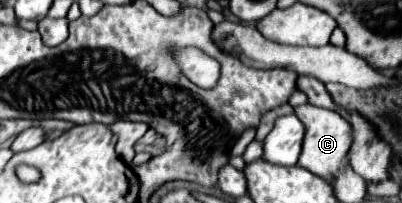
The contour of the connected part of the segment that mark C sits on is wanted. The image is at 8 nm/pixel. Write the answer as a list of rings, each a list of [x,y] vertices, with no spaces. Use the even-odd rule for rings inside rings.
[[[312,104],[294,108],[294,114],[300,116],[306,126],[306,136],[304,136],[302,154],[300,154],[298,164],[320,178],[326,178],[326,180],[336,178],[342,172],[344,164],[348,162],[348,152],[350,152],[350,144],[352,144],[352,126],[338,112],[316,108]]]

